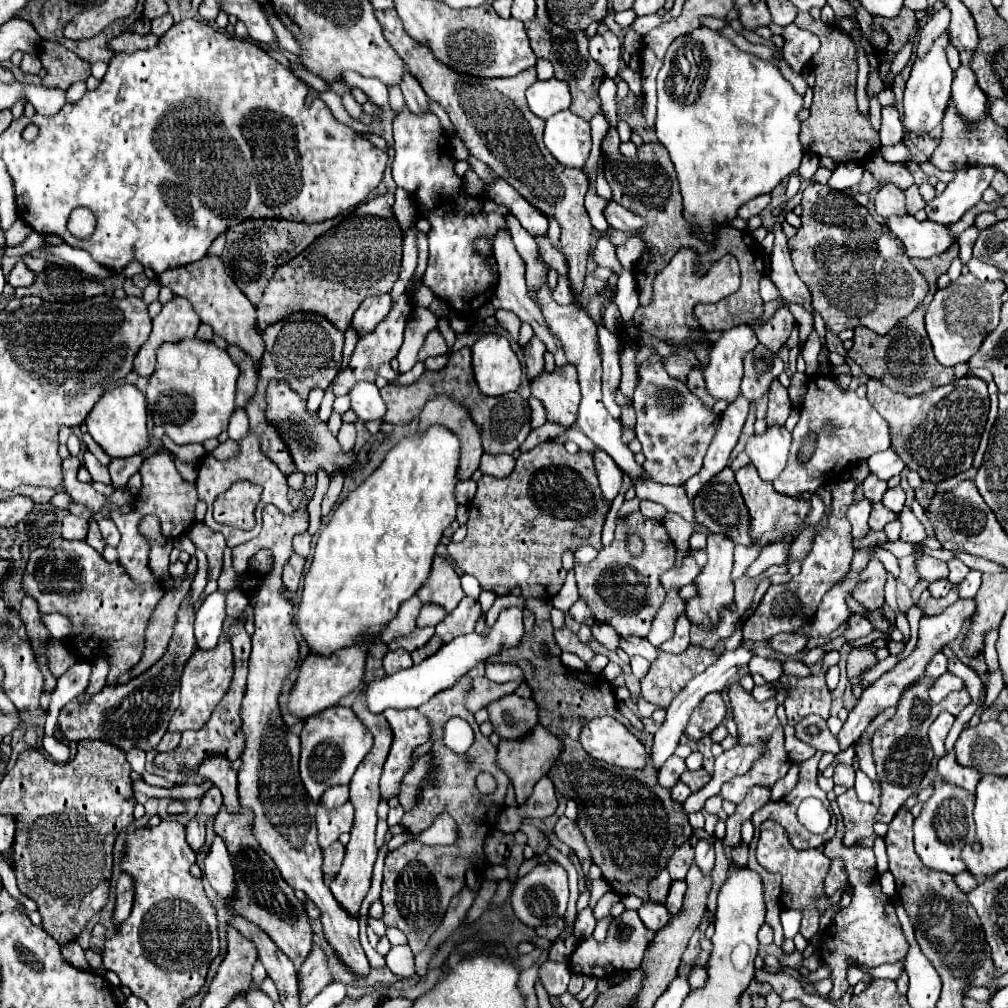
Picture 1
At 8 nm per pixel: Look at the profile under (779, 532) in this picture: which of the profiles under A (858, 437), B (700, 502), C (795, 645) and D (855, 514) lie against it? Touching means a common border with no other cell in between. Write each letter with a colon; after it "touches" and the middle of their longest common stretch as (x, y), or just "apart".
A: touches (781, 493)
B: touches (746, 507)
C: apart
D: apart

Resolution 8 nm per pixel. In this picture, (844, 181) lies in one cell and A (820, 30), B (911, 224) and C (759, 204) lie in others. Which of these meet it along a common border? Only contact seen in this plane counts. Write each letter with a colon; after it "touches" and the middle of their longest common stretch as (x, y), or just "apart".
A: touches (851, 159)
B: apart
C: apart

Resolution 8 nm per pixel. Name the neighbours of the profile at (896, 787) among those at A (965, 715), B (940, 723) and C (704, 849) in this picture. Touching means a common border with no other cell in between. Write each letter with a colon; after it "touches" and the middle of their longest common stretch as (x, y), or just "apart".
A: touches (962, 709)
B: touches (931, 724)
C: apart

